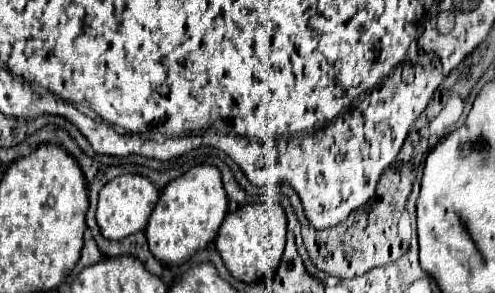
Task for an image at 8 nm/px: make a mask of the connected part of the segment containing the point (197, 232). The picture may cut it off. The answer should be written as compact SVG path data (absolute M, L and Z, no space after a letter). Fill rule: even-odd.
M197 165L185 175L173 179L159 197L145 227L147 243L157 261L163 265L183 265L197 251L205 249L217 235L227 215L227 197L221 185L221 173L213 165Z

